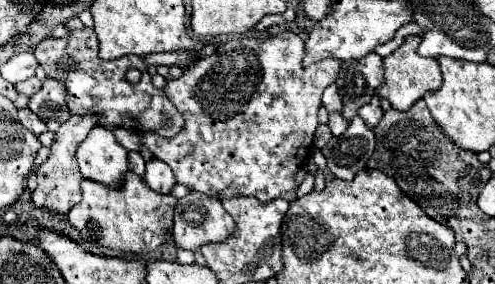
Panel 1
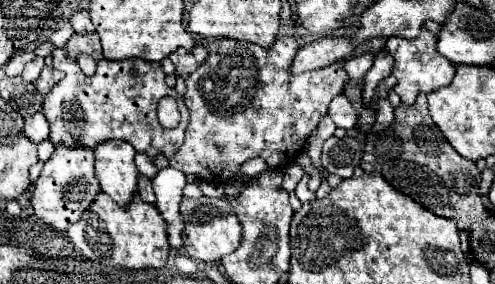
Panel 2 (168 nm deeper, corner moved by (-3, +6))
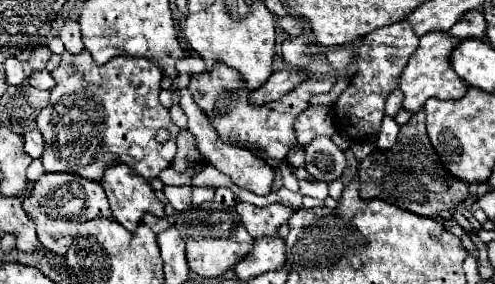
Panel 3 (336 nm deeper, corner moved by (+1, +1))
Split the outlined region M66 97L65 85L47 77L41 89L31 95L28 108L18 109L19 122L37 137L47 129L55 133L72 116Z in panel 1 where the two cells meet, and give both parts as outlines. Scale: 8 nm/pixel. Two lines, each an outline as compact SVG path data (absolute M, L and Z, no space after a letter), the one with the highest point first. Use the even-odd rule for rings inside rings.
M47 77L42 82L41 89L31 95L28 107L47 125L50 132L55 133L72 116L66 105L66 97L65 85Z
M29 107L18 109L18 120L26 130L30 130L30 132L37 137L39 137L42 132L47 131L47 125L33 114L33 112L29 110Z

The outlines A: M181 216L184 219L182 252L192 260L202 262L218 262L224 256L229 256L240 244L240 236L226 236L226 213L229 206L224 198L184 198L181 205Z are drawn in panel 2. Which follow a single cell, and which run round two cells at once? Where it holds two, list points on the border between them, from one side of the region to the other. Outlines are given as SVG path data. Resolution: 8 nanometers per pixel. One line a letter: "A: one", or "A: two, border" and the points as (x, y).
A: one

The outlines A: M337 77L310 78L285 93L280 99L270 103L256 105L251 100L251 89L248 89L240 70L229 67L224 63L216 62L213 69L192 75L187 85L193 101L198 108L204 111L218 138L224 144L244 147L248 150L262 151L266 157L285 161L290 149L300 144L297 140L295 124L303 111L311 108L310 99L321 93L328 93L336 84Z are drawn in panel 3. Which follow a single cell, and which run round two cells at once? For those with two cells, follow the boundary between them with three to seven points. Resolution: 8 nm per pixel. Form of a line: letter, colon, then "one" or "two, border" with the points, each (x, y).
A: one

